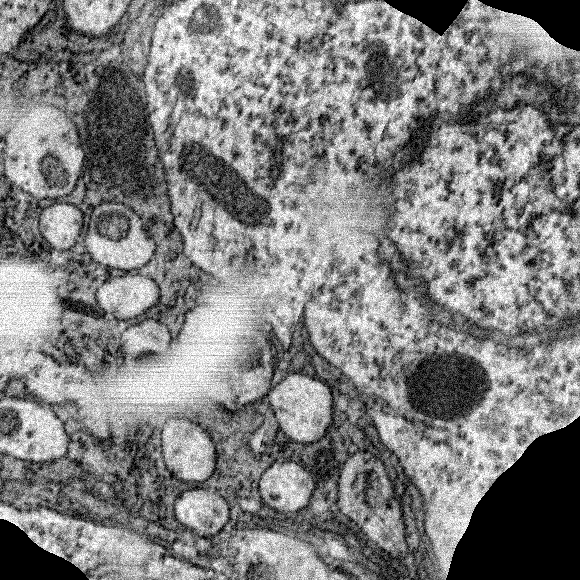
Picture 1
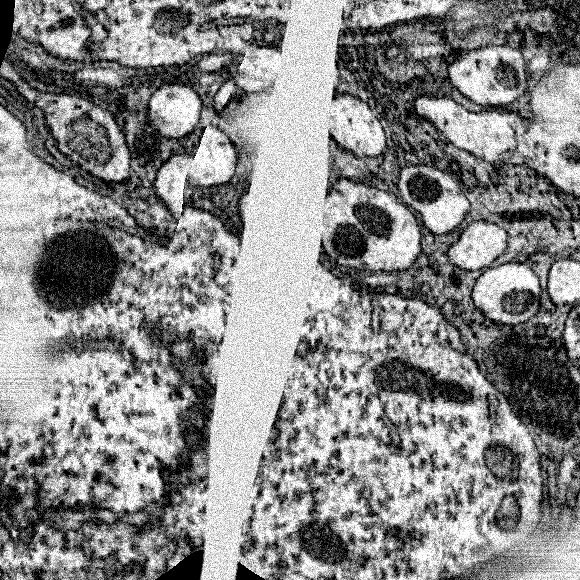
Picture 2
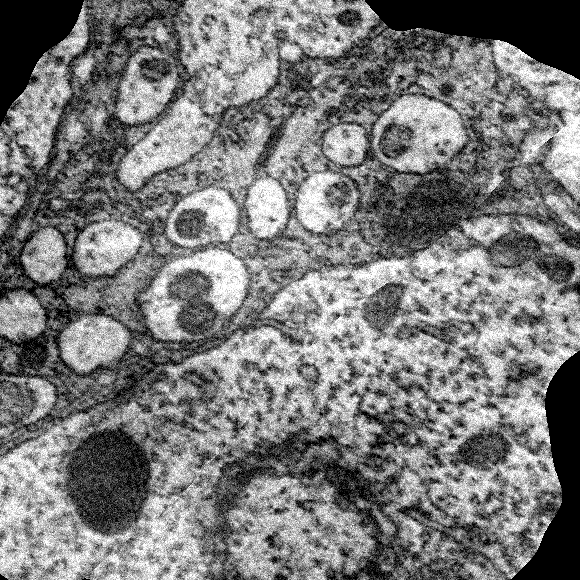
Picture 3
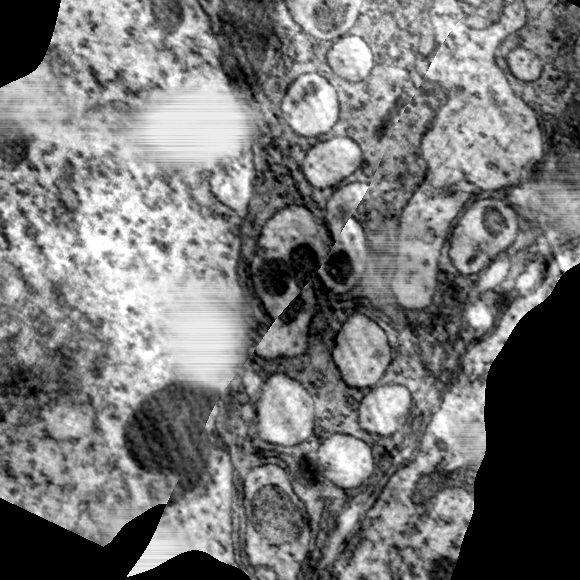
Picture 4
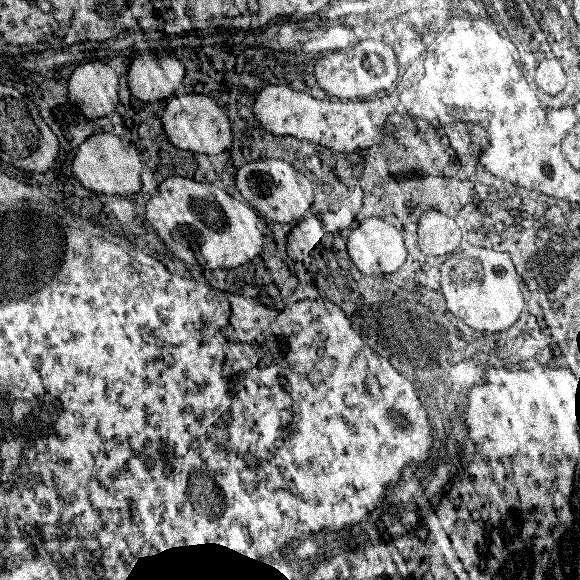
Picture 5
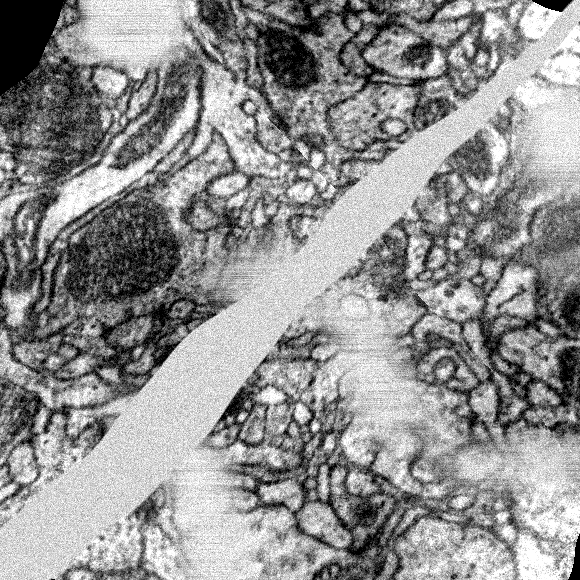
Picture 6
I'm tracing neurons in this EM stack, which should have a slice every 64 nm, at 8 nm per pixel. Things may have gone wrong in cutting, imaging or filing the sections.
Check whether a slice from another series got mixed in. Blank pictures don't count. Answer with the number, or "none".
6

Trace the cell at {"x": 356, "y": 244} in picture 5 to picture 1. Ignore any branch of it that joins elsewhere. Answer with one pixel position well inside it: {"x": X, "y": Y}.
{"x": 117, "y": 237}

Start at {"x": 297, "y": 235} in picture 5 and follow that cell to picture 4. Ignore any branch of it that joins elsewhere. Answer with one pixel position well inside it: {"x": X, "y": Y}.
{"x": 327, "y": 163}

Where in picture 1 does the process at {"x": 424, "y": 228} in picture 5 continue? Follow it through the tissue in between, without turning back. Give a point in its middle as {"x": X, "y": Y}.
{"x": 60, "y": 225}

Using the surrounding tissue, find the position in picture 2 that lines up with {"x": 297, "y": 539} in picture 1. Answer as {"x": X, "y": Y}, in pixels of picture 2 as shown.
{"x": 147, "y": 67}

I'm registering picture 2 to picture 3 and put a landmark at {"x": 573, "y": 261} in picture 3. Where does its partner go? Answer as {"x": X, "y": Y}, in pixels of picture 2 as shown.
{"x": 519, "y": 518}

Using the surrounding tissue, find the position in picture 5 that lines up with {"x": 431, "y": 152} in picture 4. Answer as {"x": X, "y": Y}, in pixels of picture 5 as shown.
{"x": 431, "y": 121}

